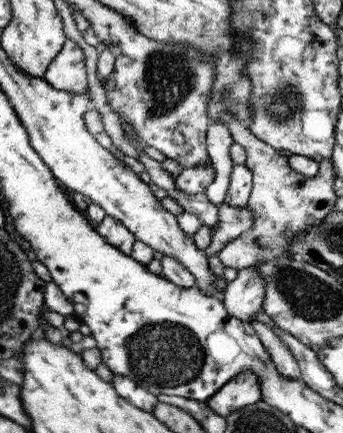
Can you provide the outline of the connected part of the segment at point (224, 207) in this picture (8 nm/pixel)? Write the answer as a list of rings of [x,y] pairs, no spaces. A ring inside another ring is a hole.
[[[226,203],[217,205],[217,222],[210,228],[210,244],[203,250],[207,256],[217,253],[227,242],[240,236],[252,226],[252,213],[247,206],[238,208]]]

